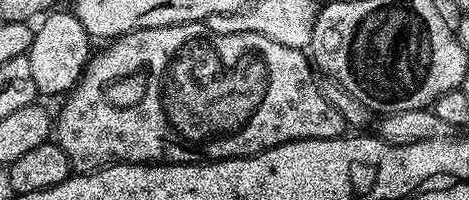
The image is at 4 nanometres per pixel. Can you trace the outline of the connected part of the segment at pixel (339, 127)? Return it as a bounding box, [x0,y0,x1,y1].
[56,21,348,173]

